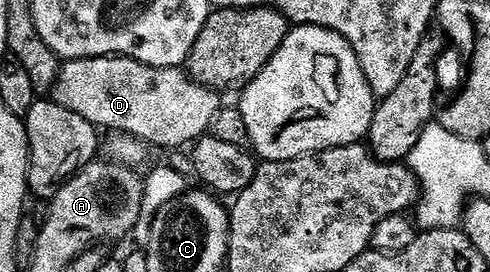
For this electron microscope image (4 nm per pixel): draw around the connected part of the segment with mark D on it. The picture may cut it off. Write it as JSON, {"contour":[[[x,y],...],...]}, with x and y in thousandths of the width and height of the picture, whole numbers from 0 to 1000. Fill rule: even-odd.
{"contour":[[[149,213],[124,246],[122,276],[114,287],[110,342],[114,342],[110,346],[112,375],[127,382],[135,397],[143,397],[151,412],[159,412],[159,426],[184,441],[184,456],[206,482],[247,478],[243,485],[247,496],[286,511],[310,544],[329,537],[335,551],[359,551],[365,537],[384,544],[406,522],[410,507],[418,504],[431,482],[437,426],[445,426],[445,412],[453,401],[453,371],[449,375],[451,349],[443,335],[431,331],[429,320],[398,301],[394,287],[384,283],[373,254],[349,243],[347,250],[331,250],[327,257],[320,243],[300,243],[271,213]]]}

